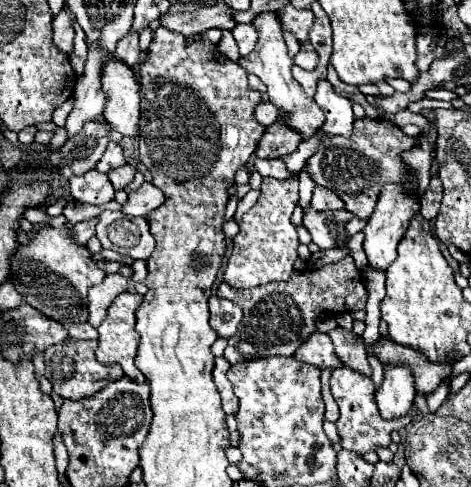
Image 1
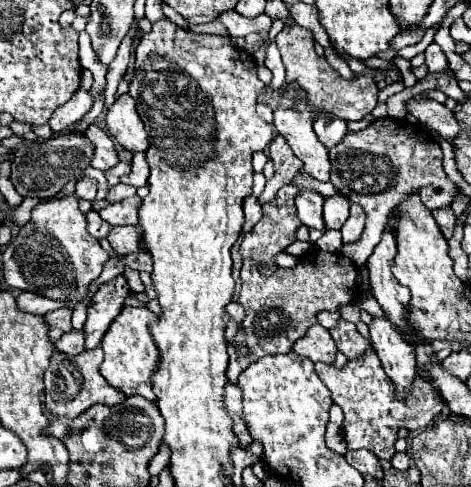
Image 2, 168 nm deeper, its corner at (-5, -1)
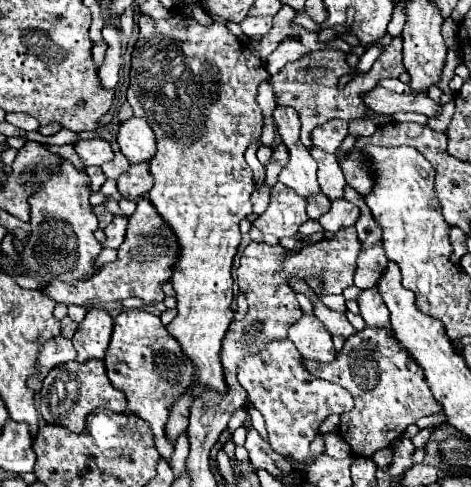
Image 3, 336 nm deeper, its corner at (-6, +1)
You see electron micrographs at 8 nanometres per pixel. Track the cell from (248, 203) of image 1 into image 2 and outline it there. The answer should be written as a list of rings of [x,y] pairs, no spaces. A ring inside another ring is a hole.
[[[277,135],[275,141],[269,145],[269,157],[275,163],[275,175],[271,181],[267,181],[263,193],[259,195],[261,205],[269,203],[275,197],[277,189],[293,183],[295,173],[301,169],[301,161],[295,157],[295,153],[289,149],[287,141],[281,135]]]

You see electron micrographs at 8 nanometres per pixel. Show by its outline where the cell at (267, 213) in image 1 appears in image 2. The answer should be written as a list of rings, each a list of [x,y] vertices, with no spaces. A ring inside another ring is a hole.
[[[285,185],[285,187],[281,187],[277,191],[273,201],[263,205],[261,221],[257,221],[253,225],[253,229],[243,237],[243,243],[241,243],[241,255],[243,257],[251,257],[251,259],[257,259],[257,261],[263,261],[273,271],[277,269],[277,265],[273,263],[273,255],[281,253],[289,243],[293,243],[295,241],[295,231],[303,225],[301,219],[297,217],[297,209],[295,209],[297,193],[299,191],[297,191],[295,185]]]

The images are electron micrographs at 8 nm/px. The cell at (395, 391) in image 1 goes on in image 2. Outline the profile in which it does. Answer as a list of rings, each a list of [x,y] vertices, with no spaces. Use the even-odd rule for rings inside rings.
[[[375,317],[369,325],[369,333],[371,333],[371,345],[377,351],[381,365],[395,383],[397,391],[401,395],[409,393],[413,377],[417,375],[413,345],[403,341],[403,337],[397,333],[397,329],[393,329],[393,325],[387,319]]]

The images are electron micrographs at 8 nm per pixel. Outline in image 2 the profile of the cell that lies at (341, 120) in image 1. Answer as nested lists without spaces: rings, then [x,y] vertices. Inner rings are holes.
[[[325,115],[317,117],[317,121],[313,123],[313,129],[315,129],[315,135],[319,137],[319,141],[327,149],[335,147],[347,135],[347,123],[345,121],[333,119],[333,117],[325,117]]]

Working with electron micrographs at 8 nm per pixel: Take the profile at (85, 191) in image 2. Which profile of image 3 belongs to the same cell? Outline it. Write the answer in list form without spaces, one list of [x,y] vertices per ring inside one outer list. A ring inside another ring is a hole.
[[[86,167],[86,175],[90,179],[90,191],[98,191],[102,187],[102,183],[106,181],[106,177],[102,175],[102,169],[100,167]]]

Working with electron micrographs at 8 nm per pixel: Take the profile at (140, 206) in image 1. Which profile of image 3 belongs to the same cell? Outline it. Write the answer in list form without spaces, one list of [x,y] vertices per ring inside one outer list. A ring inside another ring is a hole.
[[[114,215],[112,223],[104,229],[104,233],[106,233],[106,241],[102,243],[102,247],[118,249],[118,247],[120,247],[120,243],[122,243],[122,239],[124,239],[126,223],[128,223],[128,217],[124,217],[124,215]]]

